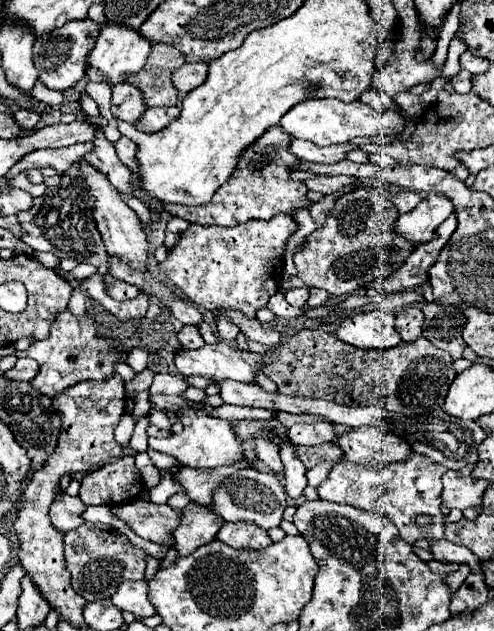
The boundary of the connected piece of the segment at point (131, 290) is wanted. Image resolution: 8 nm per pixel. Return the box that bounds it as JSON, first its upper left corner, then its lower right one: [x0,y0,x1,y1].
[104,273,141,301]

